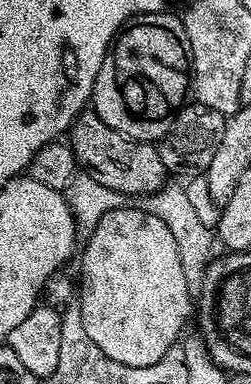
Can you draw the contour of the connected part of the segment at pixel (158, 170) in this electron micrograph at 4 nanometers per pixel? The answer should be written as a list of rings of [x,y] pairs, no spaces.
[[[88,108],[76,116],[75,123],[71,125],[69,131],[69,145],[75,154],[76,163],[82,167],[85,173],[93,176],[93,180],[97,180],[97,184],[105,184],[105,188],[113,188],[113,192],[121,192],[125,196],[131,196],[131,194],[142,196],[161,189],[168,181],[169,175],[161,164],[158,145],[138,142],[109,128],[109,124],[105,124],[105,120],[101,120],[101,116],[97,116],[94,109]]]

